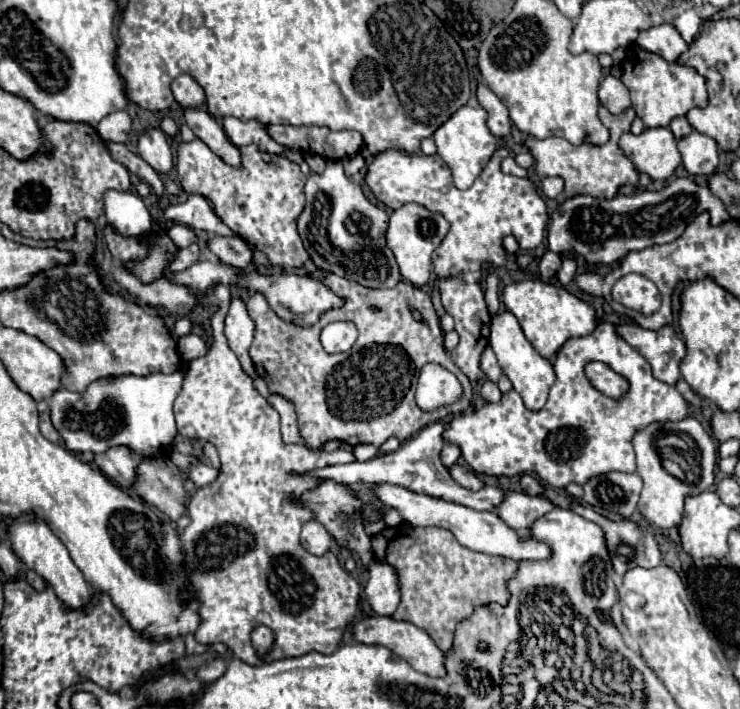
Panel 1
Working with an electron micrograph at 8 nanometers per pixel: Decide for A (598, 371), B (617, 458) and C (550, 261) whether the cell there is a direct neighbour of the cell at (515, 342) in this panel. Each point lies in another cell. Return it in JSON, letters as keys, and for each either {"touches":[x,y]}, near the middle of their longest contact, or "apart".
{"A":"apart","B":{"touches":[548,392]},"C":"apart"}

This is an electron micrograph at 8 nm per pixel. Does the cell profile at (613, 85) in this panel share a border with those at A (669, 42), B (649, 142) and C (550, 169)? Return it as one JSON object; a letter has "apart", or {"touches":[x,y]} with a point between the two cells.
{"A":"apart","B":"apart","C":{"touches":[611,112]}}

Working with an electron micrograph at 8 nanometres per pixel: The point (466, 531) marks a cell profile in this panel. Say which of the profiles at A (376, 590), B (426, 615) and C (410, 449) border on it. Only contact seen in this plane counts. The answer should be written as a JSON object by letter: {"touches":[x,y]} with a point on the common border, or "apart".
{"A":"apart","B":{"touches":[459,543]},"C":{"touches":[434,496]}}

